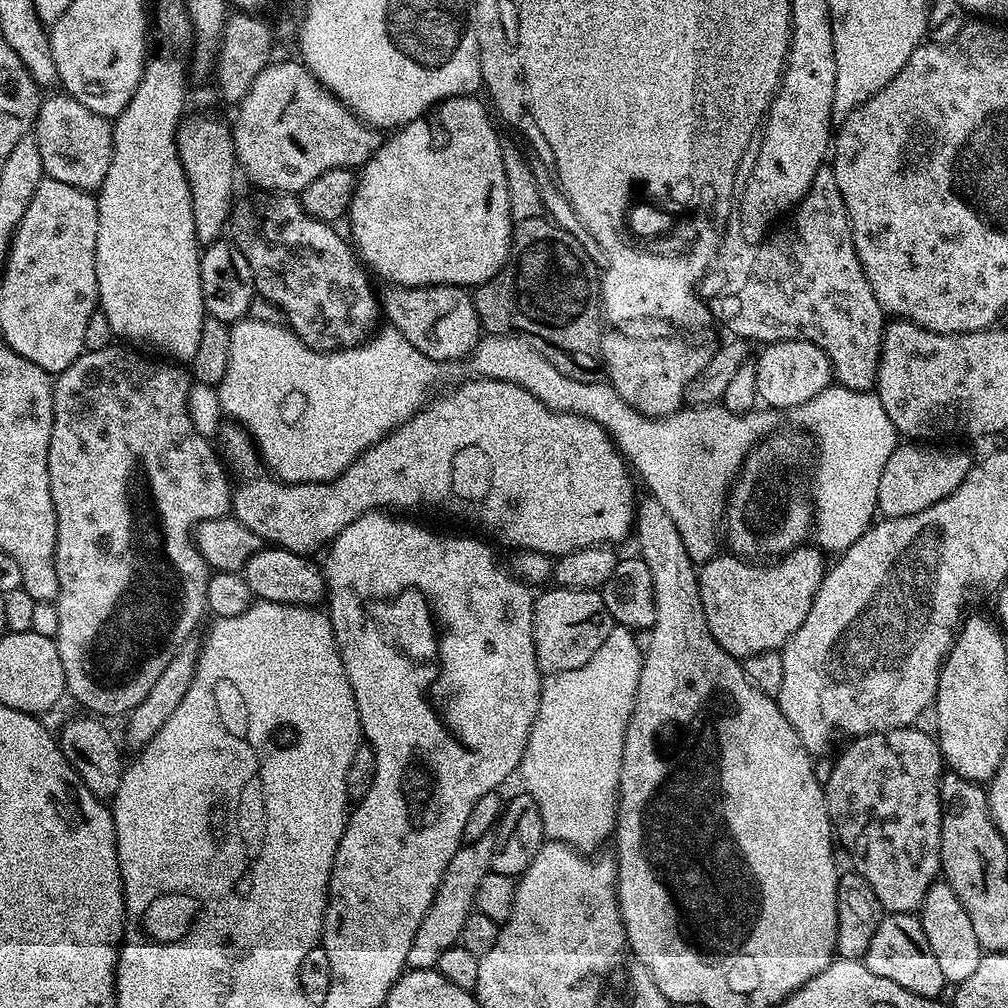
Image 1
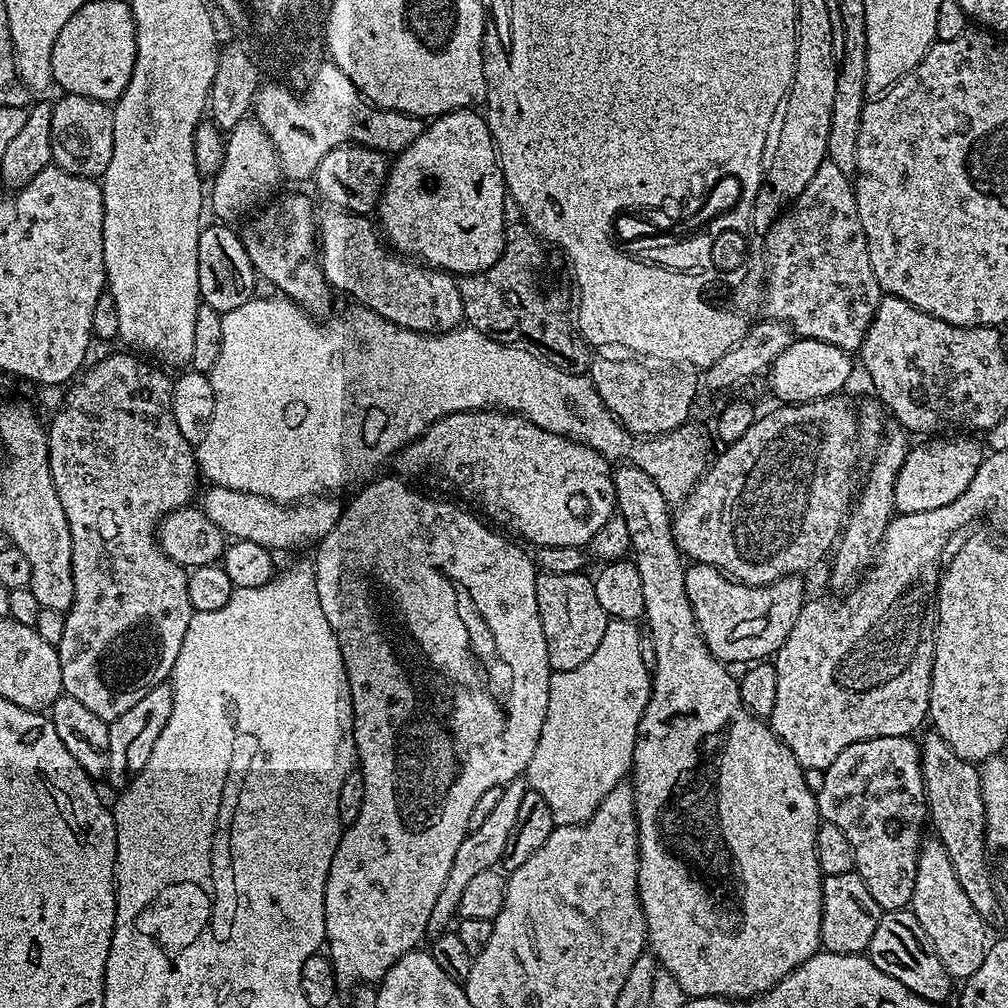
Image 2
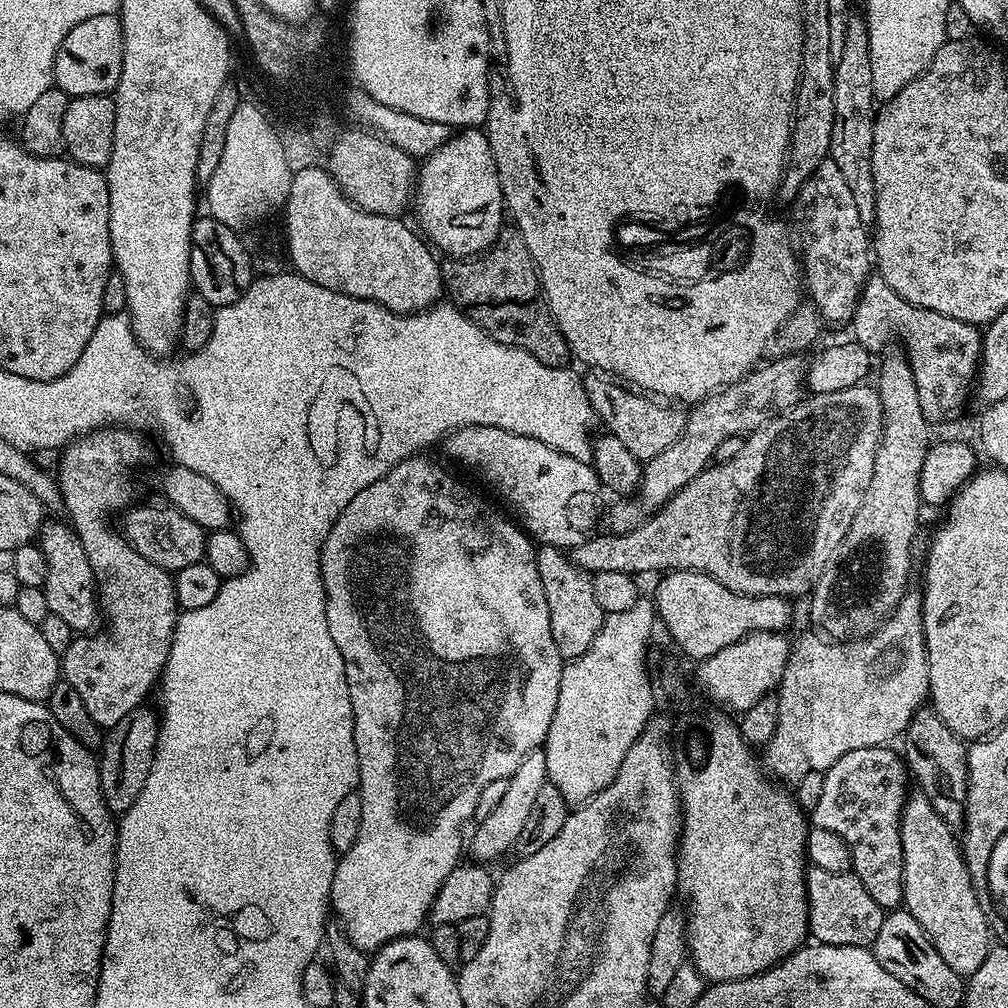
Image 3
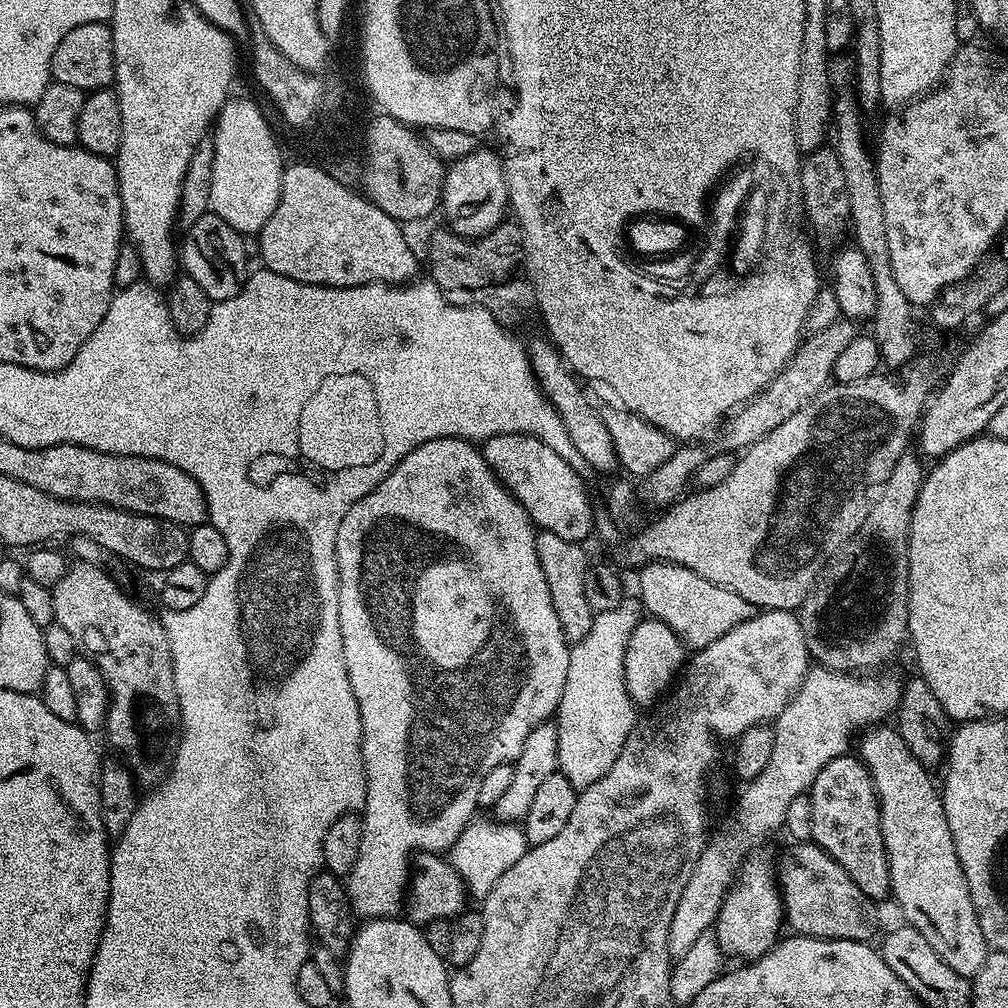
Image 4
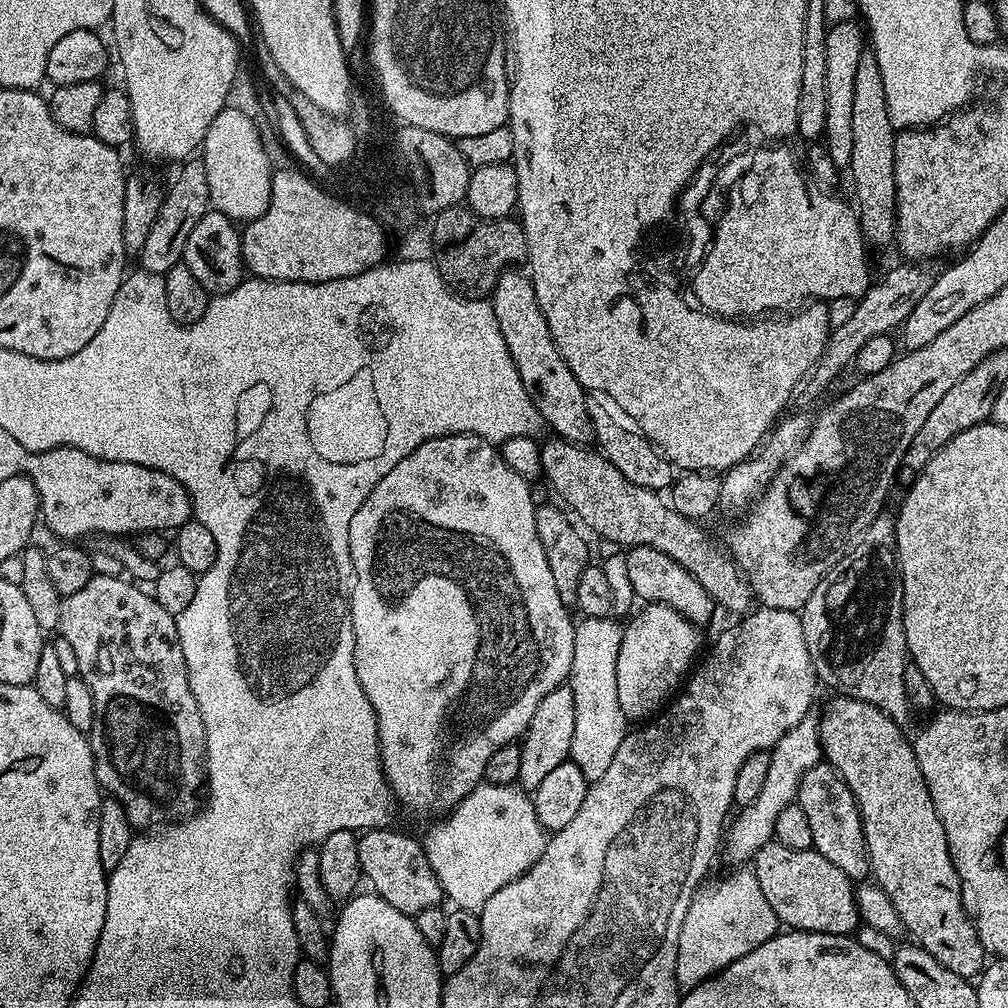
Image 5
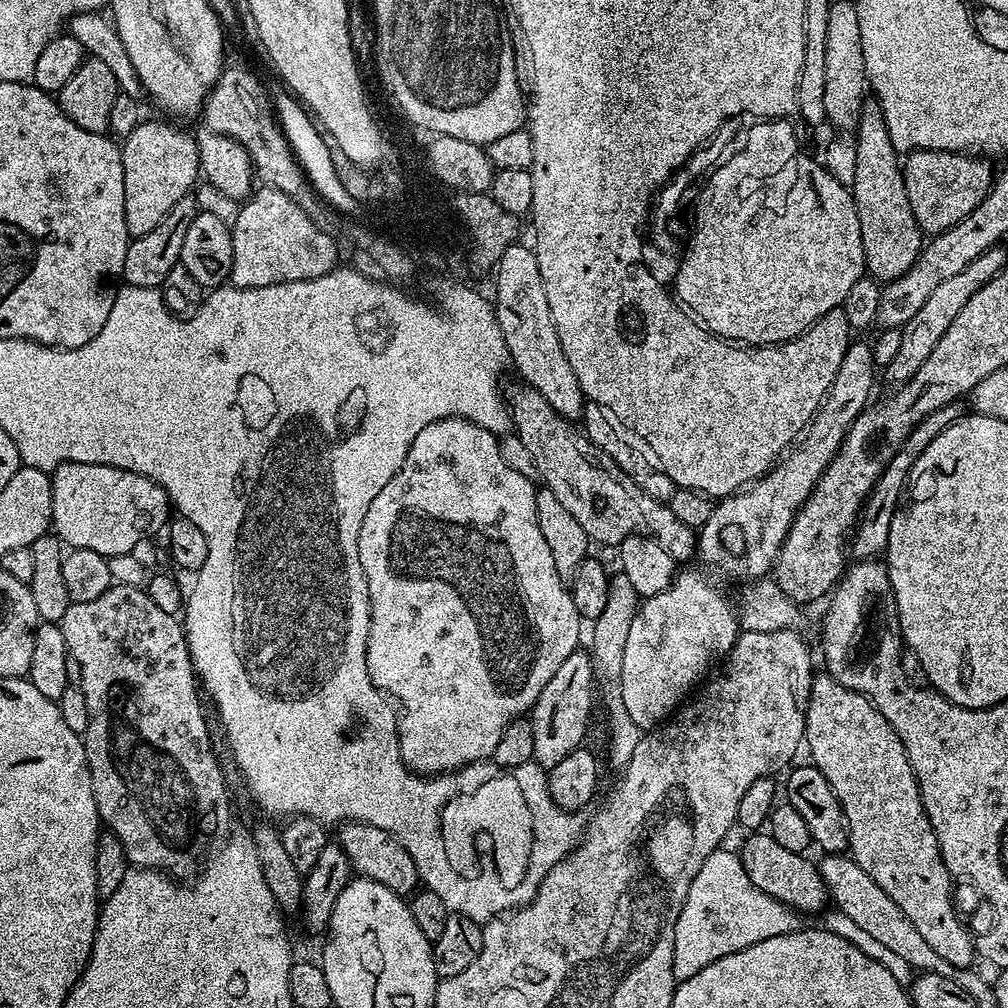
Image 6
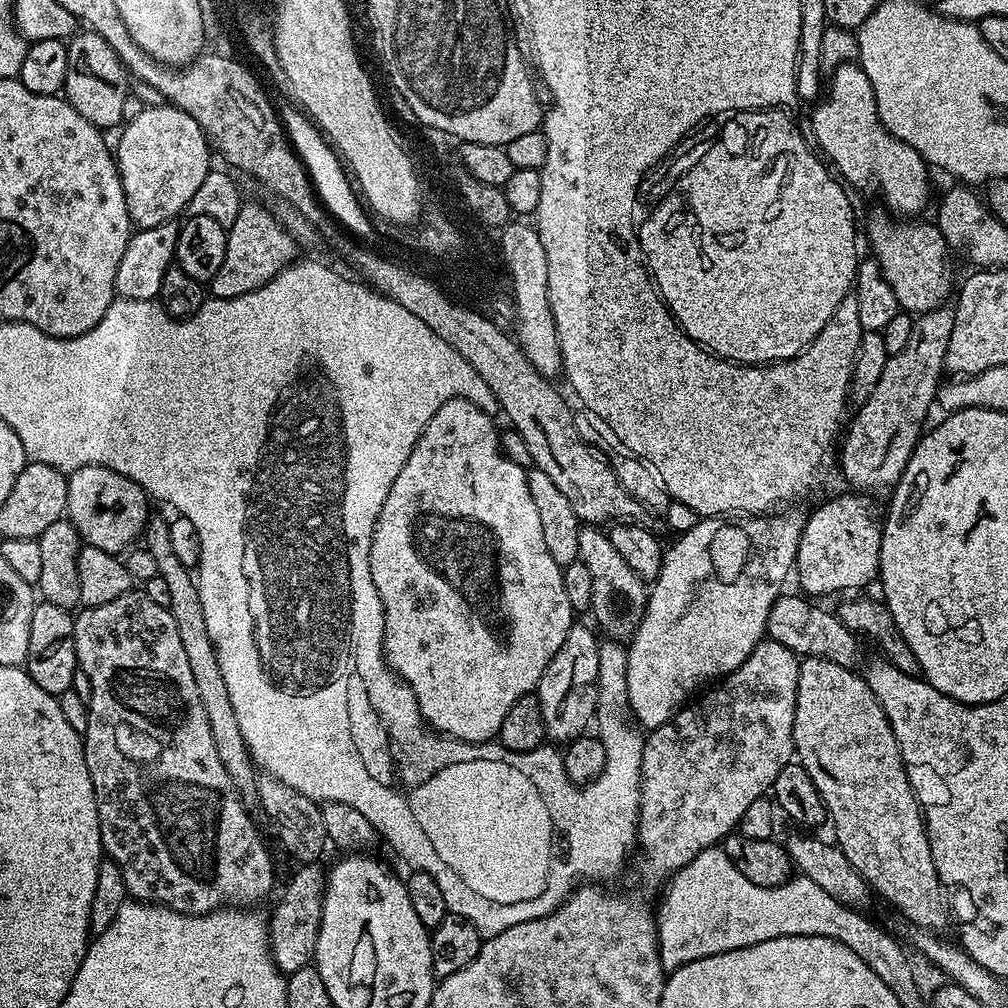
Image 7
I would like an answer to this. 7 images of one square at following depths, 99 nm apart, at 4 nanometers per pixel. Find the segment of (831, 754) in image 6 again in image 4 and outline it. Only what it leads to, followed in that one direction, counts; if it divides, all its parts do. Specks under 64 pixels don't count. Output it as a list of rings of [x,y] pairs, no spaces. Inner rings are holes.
[[[873,726],[859,737],[858,748],[859,744],[859,759],[868,767],[876,787],[876,797],[880,799],[880,825],[890,866],[891,895],[894,900],[896,896],[896,904],[904,915],[903,923],[918,930],[918,934],[922,934],[922,938],[934,946],[934,954],[938,954],[938,958],[942,958],[950,970],[974,978],[978,970],[982,970],[982,962],[986,962],[990,949],[982,934],[982,926],[978,926],[978,914],[966,886],[966,874],[962,874],[962,862],[958,862],[958,850],[954,850],[954,838],[946,822],[941,789],[932,785],[933,773],[922,762],[918,762],[914,754],[910,754],[895,727]]]

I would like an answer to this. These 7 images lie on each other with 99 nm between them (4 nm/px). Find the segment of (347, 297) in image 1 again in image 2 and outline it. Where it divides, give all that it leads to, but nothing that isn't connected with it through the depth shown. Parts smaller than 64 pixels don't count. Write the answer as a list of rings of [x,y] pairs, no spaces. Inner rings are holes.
[[[300,192],[277,195],[243,221],[238,235],[257,277],[273,284],[279,295],[292,300],[305,312],[320,318],[329,311],[334,290],[320,269],[318,252],[318,220],[312,217],[312,204]]]

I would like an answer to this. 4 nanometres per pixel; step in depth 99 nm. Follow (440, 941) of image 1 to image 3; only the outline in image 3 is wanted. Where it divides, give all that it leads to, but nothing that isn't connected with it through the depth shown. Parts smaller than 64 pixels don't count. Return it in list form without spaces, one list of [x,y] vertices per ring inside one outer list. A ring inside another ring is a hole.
[[[537,750],[526,754],[518,770],[514,770],[514,774],[508,777],[506,794],[498,802],[498,807],[487,818],[479,820],[473,832],[471,829],[466,848],[469,853],[472,851],[473,861],[488,862],[484,860],[494,860],[503,852],[513,851],[518,834],[522,834],[522,826],[526,826],[528,821],[530,805],[534,803],[538,790],[542,790],[542,786],[546,783],[548,783],[548,771],[544,751]]]

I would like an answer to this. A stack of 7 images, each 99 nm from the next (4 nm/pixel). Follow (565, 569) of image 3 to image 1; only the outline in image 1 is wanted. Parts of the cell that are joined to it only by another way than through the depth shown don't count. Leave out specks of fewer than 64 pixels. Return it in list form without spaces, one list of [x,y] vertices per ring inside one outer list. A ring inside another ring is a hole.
[[[552,586],[549,592],[535,597],[532,606],[532,629],[534,630],[534,650],[536,664],[541,673],[578,670],[606,642],[614,621],[606,602],[599,591],[578,590]]]

